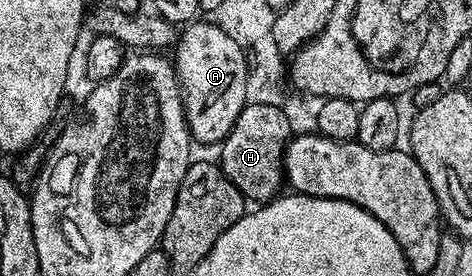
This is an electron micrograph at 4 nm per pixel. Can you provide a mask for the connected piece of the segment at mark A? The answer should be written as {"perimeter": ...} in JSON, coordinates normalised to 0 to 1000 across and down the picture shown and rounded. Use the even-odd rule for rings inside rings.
{"perimeter":[[[422,65],[411,80],[398,83],[394,98],[379,120],[377,149],[367,178],[367,228],[371,239],[371,272],[379,283],[379,312],[388,337],[388,409],[396,431],[396,467],[405,478],[407,511],[419,514],[422,507],[430,522],[449,522],[449,529],[462,525],[485,486],[485,471],[494,471],[494,442],[502,442],[502,428],[511,413],[511,399],[521,384],[521,290],[525,254],[525,207],[517,196],[494,138],[485,138],[485,123],[477,109],[462,98],[453,80],[441,80],[436,69]]]}

